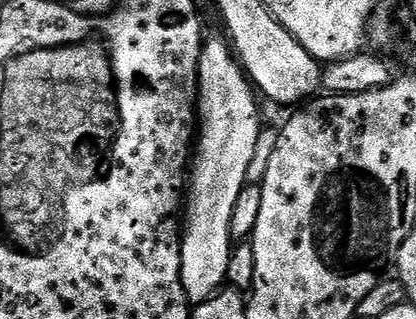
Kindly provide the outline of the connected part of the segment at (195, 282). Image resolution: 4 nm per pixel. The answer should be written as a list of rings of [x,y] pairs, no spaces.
[[[205,39],[198,62],[198,143],[190,164],[186,219],[182,224],[182,286],[189,301],[208,300],[225,287],[234,241],[230,218],[234,202],[249,183],[248,171],[260,144],[257,93],[229,41]]]

